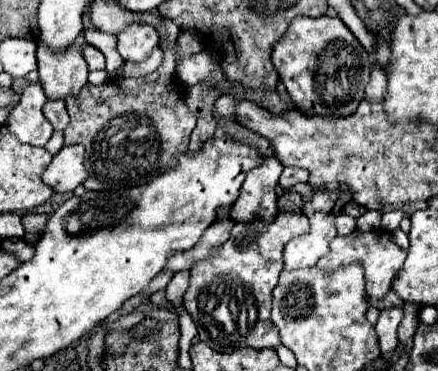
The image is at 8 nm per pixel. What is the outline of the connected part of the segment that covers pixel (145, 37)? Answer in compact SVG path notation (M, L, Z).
M131 24L117 34L117 49L127 62L141 62L159 45L157 30L148 24Z

